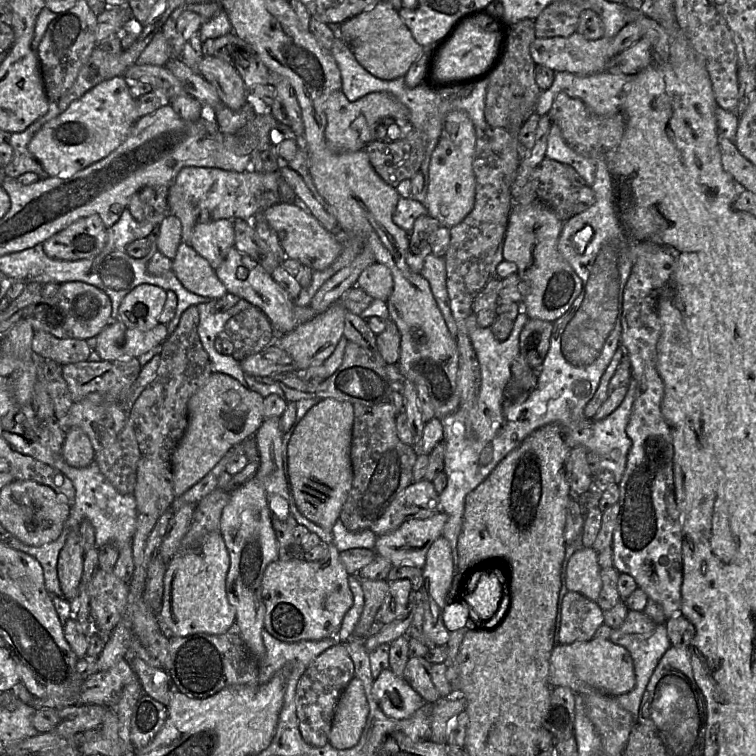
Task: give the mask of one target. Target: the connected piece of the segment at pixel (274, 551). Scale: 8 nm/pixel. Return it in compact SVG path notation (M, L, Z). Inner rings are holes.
M252 478L228 492L230 500L222 511L220 521L220 533L230 557L226 593L229 603L235 607L236 624L240 628L242 638L259 663L266 655L262 638L266 608L261 584L268 564L279 559L278 542L272 527L265 491L256 479Z

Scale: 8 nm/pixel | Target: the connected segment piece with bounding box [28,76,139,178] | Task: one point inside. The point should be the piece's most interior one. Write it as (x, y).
(93, 126)

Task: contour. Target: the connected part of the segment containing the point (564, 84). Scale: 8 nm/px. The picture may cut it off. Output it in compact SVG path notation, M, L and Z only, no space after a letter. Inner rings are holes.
M606 70L587 76L575 75L570 72L555 72L555 78L551 87L540 92L535 113L540 116L547 115L557 95L561 92L566 92L571 97L582 100L595 115L610 117L622 111L623 94L632 77L625 74L610 73Z

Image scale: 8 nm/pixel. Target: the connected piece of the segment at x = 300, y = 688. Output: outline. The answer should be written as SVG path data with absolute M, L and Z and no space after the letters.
M343 643L327 648L308 665L296 689L296 715L299 731L306 743L314 747L327 744L338 701L353 677L354 663Z

